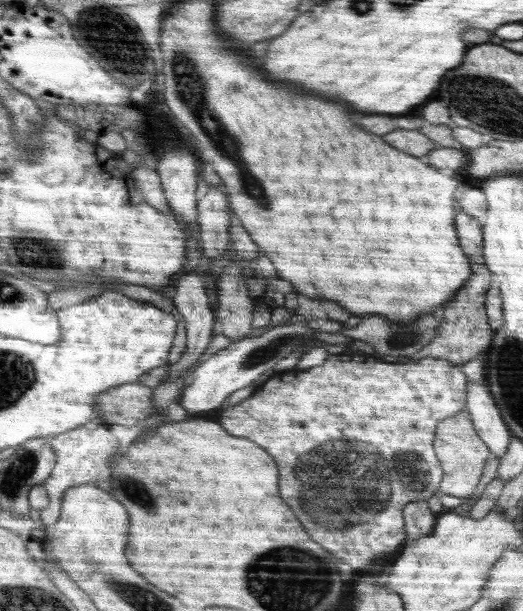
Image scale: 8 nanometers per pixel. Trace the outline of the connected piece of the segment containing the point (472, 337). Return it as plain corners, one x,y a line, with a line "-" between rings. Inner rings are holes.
469,283
465,287
461,287
455,297
447,303
444,317
439,324
439,330
435,332
431,342
415,355
411,357
390,356
377,351
371,353
371,355
378,360
389,363
409,363
409,361
413,363
413,361
419,361
423,357
435,357
435,359
447,359
453,365
460,365
461,361
479,357
479,353
486,351
487,345
491,341
491,331
485,331
485,329
489,329
488,315
485,315
485,293
487,293
487,289
491,289
489,285
491,283

